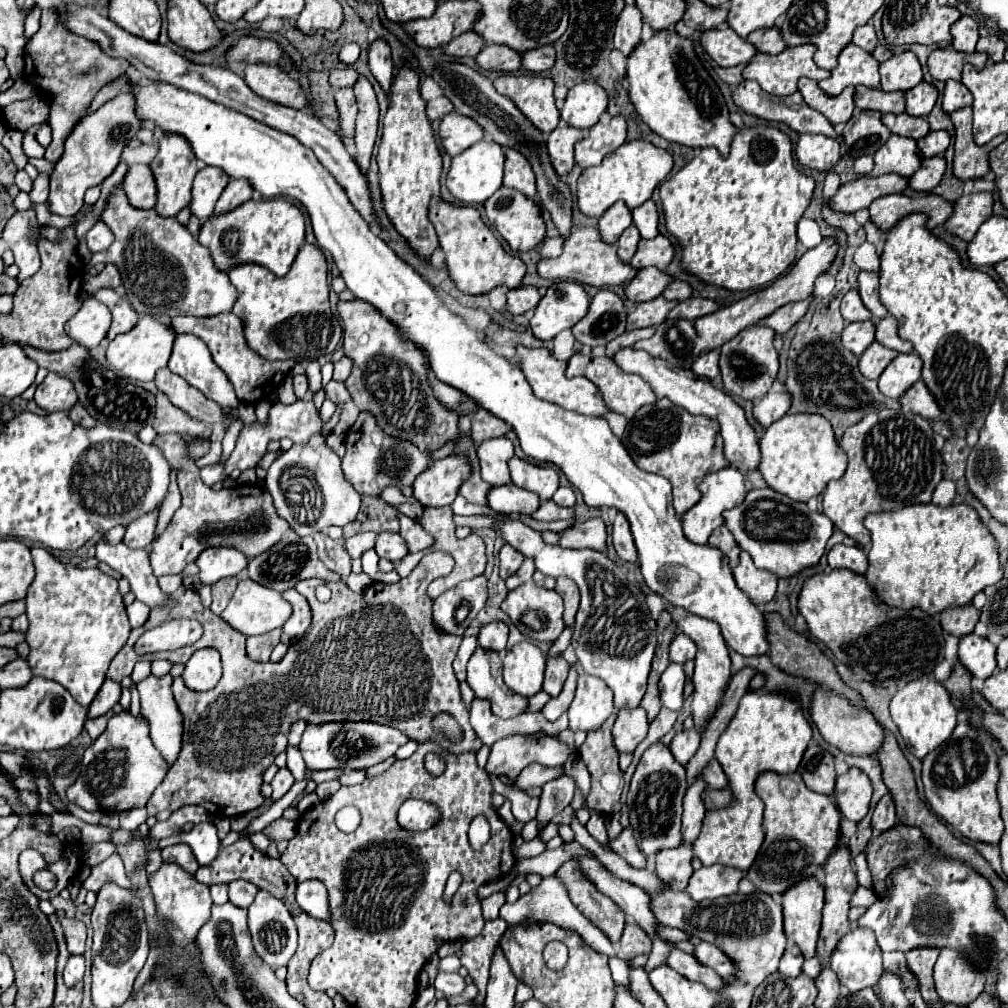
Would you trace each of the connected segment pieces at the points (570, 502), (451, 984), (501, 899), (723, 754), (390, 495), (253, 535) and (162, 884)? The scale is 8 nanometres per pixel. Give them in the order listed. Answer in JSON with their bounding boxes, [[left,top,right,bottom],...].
[[552,487,576,507],[434,973,466,997],[482,893,506,921],[692,691,812,871],[380,487,419,505],[152,433,290,575],[148,861,212,947]]

